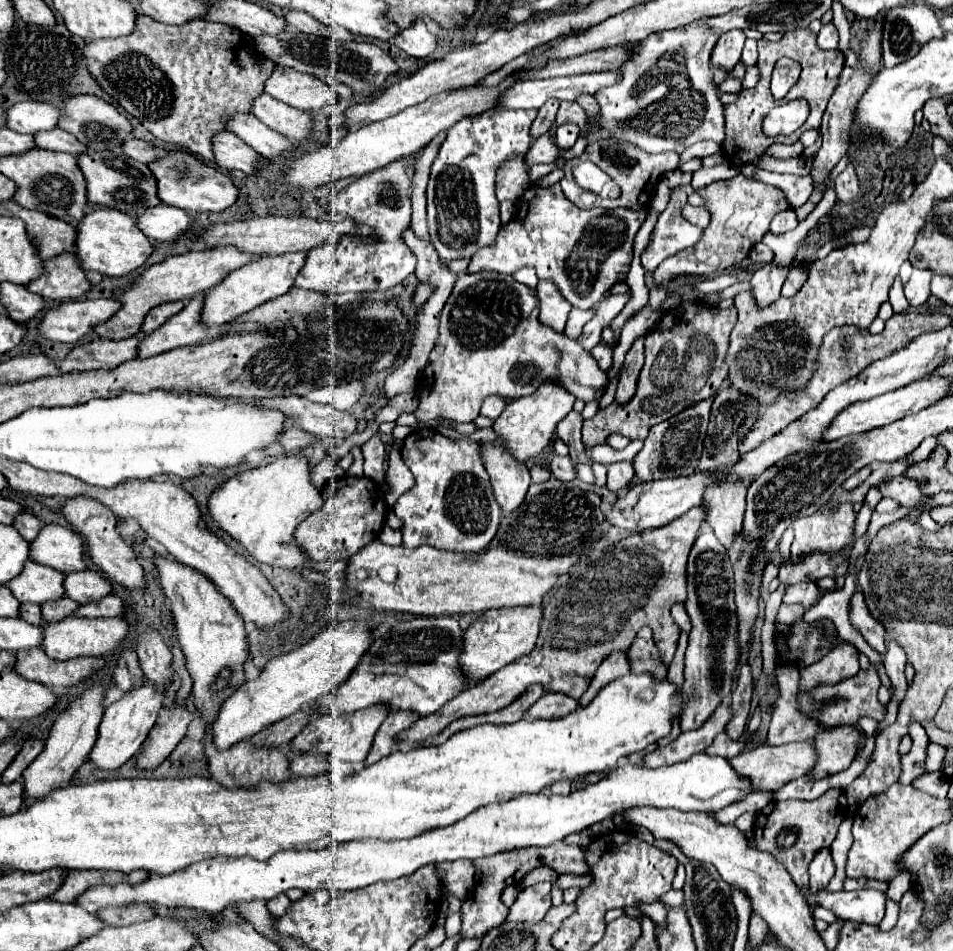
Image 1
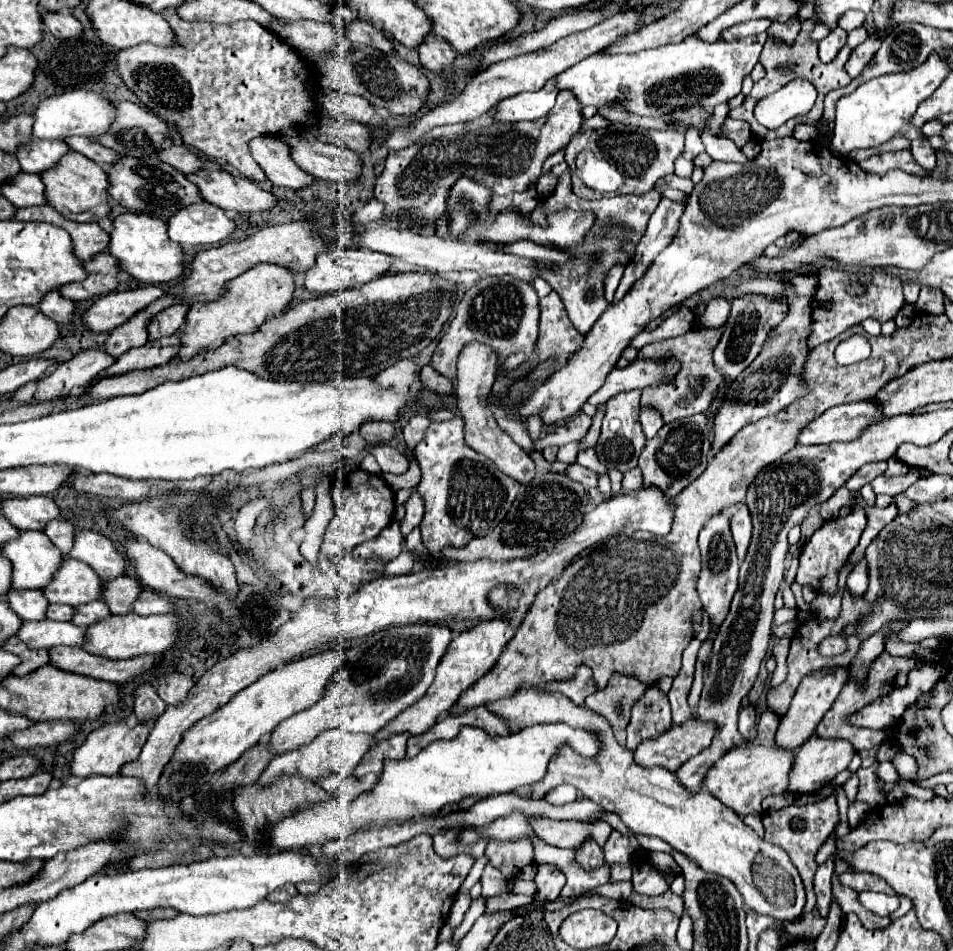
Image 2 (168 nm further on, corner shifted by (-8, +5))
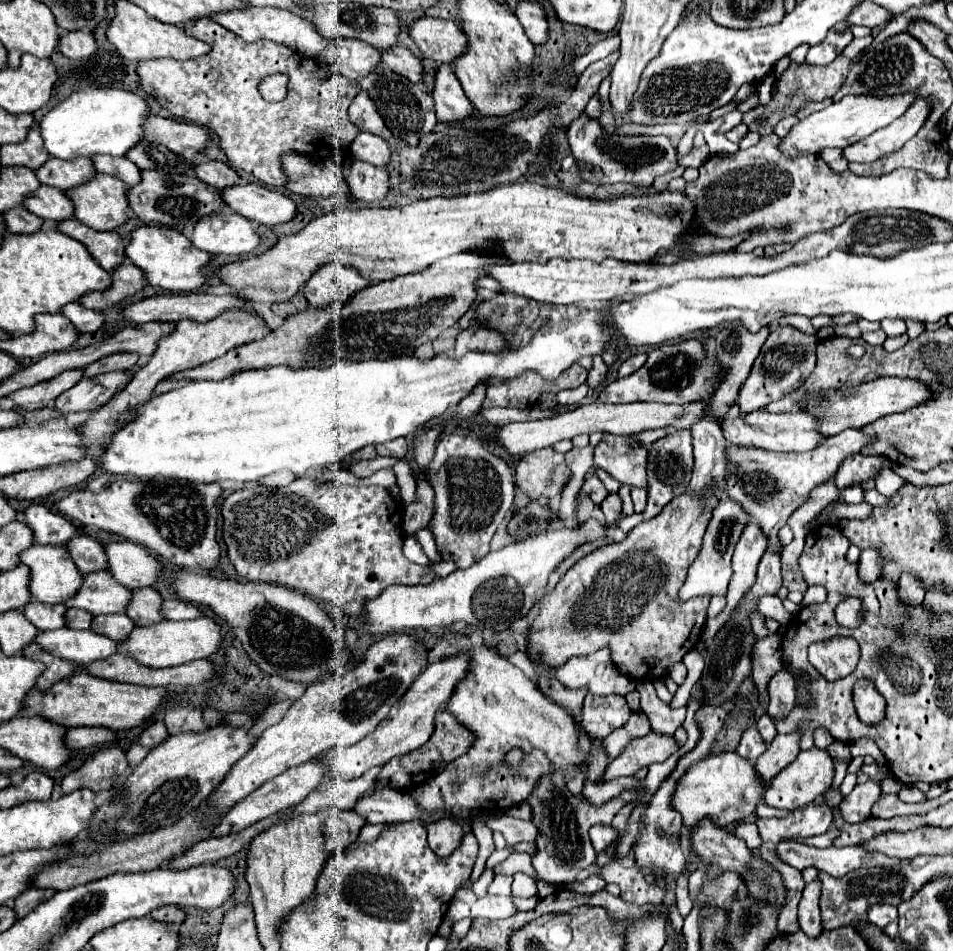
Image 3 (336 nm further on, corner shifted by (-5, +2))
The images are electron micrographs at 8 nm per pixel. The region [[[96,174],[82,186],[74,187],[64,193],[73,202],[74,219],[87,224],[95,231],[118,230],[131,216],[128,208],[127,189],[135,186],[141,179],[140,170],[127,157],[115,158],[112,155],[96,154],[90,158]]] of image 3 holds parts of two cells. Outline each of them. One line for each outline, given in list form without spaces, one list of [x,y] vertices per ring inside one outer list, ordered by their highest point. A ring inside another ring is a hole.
[[[96,154],[90,160],[96,172],[113,175],[125,183],[127,188],[135,186],[141,179],[139,168],[127,157],[115,158],[112,155]]]
[[[96,172],[88,182],[82,183],[82,186],[74,187],[64,193],[73,202],[76,221],[87,224],[87,227],[92,227],[95,231],[112,231],[118,230],[131,216],[126,196],[127,189],[125,183],[113,175]]]

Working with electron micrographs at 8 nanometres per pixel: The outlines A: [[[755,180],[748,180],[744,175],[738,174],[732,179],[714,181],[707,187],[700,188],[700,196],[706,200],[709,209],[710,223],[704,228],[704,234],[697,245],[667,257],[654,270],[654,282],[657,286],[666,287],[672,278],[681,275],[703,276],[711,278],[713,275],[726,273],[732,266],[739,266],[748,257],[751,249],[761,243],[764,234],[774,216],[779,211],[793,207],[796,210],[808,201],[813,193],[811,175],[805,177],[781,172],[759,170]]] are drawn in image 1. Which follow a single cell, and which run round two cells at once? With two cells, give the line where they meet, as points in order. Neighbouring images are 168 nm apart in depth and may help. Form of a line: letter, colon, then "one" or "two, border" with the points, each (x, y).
A: two, border (755, 180), (775, 186), (791, 206)

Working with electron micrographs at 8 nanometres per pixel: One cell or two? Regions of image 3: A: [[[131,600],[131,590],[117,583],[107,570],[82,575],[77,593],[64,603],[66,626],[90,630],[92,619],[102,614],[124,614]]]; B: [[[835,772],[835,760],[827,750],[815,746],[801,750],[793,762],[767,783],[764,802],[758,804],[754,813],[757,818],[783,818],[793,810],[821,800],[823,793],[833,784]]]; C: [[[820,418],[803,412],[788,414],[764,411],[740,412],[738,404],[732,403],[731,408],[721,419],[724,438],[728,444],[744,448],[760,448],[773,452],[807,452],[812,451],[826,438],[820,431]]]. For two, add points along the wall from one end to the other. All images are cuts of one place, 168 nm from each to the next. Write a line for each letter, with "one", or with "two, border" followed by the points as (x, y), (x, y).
A: two, border (66, 608), (80, 608), (94, 615)
B: two, border (764, 801), (766, 804), (791, 811)
C: one

